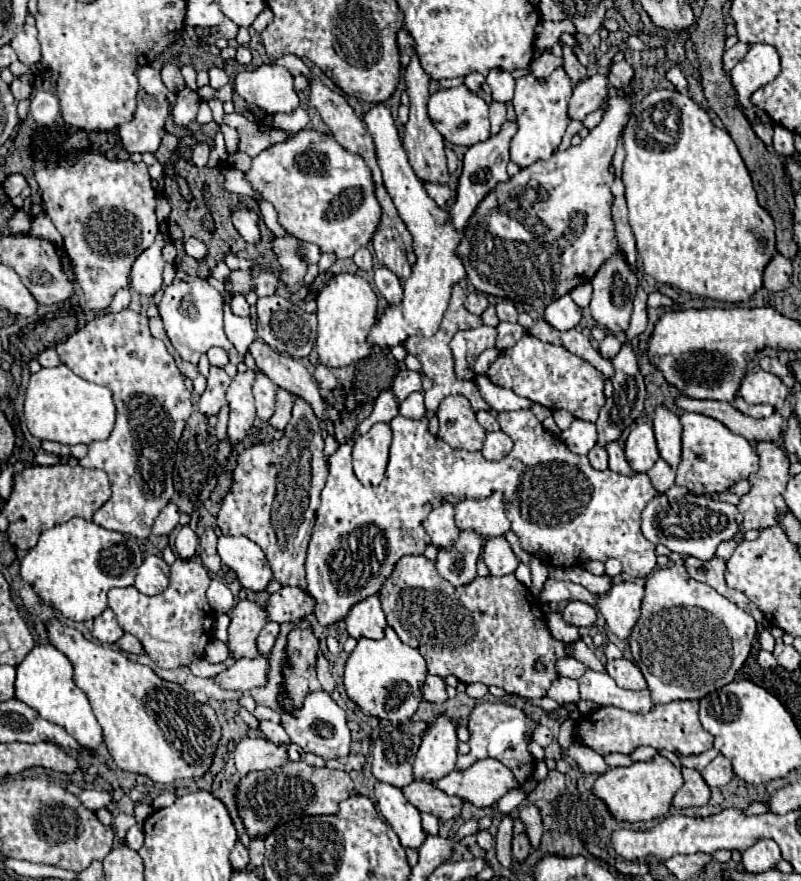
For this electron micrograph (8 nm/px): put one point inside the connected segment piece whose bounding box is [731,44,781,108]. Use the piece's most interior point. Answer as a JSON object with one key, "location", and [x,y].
{"location":[760,66]}

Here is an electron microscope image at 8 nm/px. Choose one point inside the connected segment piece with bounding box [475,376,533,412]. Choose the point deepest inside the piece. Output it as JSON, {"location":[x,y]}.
{"location":[500,399]}

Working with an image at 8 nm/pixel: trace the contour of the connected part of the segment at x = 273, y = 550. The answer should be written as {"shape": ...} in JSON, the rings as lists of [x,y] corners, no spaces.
{"shape":[[[295,398],[293,418],[285,428],[283,438],[269,444],[255,444],[239,454],[233,484],[217,514],[217,526],[225,536],[245,536],[259,544],[271,562],[277,582],[305,588],[305,550],[327,472],[329,466],[323,456],[319,420],[311,414],[307,402]]]}

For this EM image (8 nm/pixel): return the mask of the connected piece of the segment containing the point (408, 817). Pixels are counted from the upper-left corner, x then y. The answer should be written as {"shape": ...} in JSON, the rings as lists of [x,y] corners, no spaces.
{"shape":[[[375,782],[373,794],[379,812],[389,822],[389,826],[397,832],[399,842],[405,848],[419,848],[427,836],[421,828],[419,810],[415,810],[415,806],[411,806],[405,800],[399,788],[387,782]]]}

